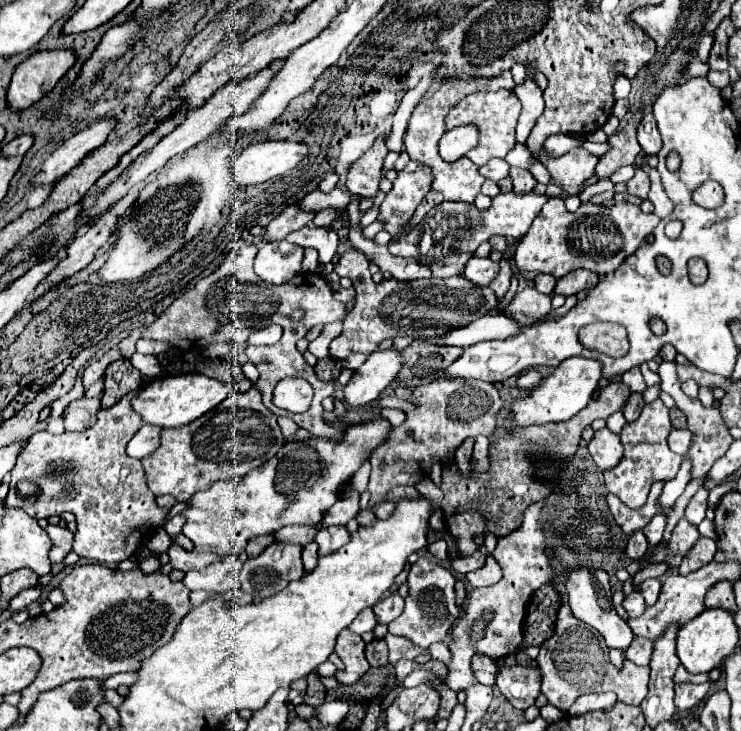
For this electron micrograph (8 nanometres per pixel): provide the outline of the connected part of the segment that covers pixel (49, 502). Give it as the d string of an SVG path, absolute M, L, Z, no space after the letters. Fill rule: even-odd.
M137 391L125 395L117 405L101 409L97 413L97 423L85 431L65 431L61 435L35 433L25 449L19 453L15 467L9 473L9 495L5 499L7 507L21 507L31 517L47 519L49 515L61 515L65 511L77 517L77 533L73 541L73 551L95 563L121 563L133 557L141 545L143 535L149 529L161 527L167 515L167 509L161 509L155 503L155 495L147 489L143 465L139 459L133 459L125 453L127 443L143 425L141 417L131 409L131 397Z

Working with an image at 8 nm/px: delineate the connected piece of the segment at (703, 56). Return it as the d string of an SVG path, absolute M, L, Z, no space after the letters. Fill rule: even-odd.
M703 35L701 41L699 41L699 47L697 47L697 59L699 61L707 61L709 59L709 51L711 51L711 43L713 43L713 35Z

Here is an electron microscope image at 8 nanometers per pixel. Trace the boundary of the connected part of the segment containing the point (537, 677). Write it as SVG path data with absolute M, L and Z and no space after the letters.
M505 667L497 673L497 687L517 709L527 709L535 703L541 687L541 673L537 667Z

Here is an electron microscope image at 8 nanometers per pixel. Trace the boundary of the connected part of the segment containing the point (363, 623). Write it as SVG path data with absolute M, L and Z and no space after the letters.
M371 607L371 609L363 609L363 613L359 613L359 617L349 625L349 629L363 635L365 631L375 629L375 625L377 625L377 621L375 621L375 613L373 613L373 607Z

